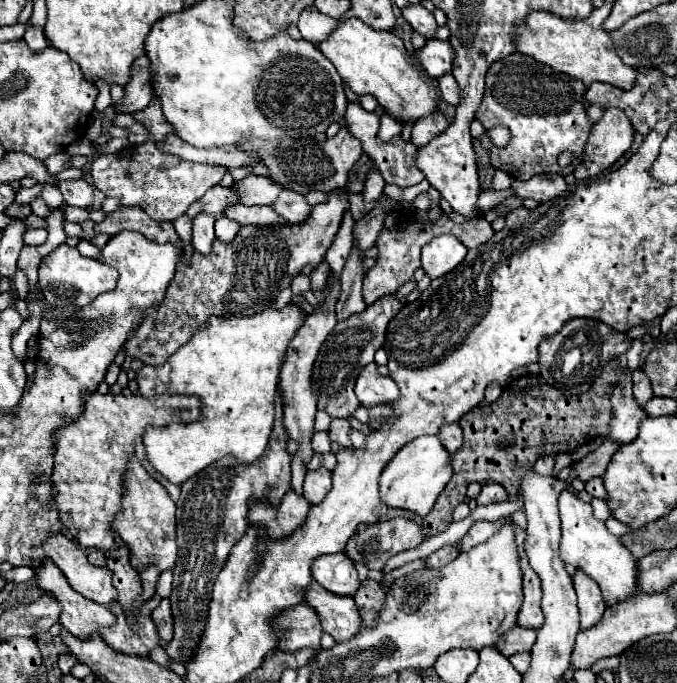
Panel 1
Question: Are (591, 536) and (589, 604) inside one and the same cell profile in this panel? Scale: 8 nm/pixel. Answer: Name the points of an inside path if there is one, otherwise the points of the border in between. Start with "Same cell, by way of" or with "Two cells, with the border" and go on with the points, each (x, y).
Two cells, with the border (577, 570), (583, 571), (598, 583), (607, 607)

